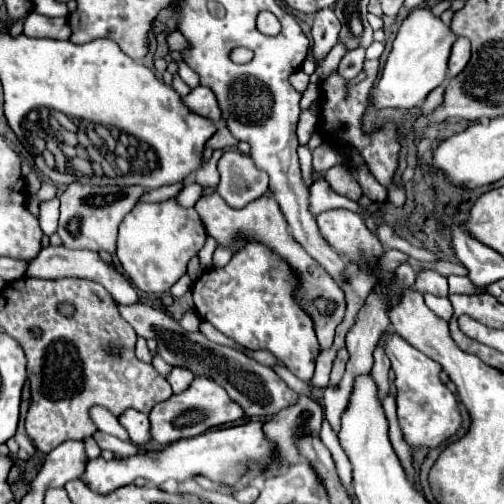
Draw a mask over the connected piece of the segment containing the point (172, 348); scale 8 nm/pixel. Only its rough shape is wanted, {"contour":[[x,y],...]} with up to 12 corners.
{"contour":[[144,303],[118,305],[168,365],[220,381],[246,417],[298,401],[270,367],[184,333]]}

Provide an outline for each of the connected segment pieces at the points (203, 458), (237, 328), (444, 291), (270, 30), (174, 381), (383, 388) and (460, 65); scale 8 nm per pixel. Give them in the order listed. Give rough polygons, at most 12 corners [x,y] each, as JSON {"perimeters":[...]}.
{"perimeters":[[[260,421],[210,429],[158,453],[86,463],[82,479],[110,493],[206,475],[234,483],[270,457]],[[264,243],[192,285],[198,315],[310,381],[296,271]],[[434,269],[416,273],[418,293],[448,297],[448,281]],[[270,11],[258,13],[258,31],[276,35],[278,19]],[[172,367],[166,377],[174,393],[182,393],[194,375],[186,367]],[[384,345],[374,349],[372,377],[380,389],[380,399],[388,393],[390,359]],[[458,37],[448,61],[450,78],[470,61],[470,41]]]}

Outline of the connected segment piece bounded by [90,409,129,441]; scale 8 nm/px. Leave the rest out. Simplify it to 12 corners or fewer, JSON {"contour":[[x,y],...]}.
{"contour":[[92,409],[92,421],[102,433],[128,441],[126,429],[106,409]]}

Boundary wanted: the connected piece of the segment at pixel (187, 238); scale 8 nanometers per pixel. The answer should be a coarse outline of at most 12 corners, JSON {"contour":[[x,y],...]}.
{"contour":[[138,203],[116,255],[130,281],[164,293],[204,247],[196,209]]}

